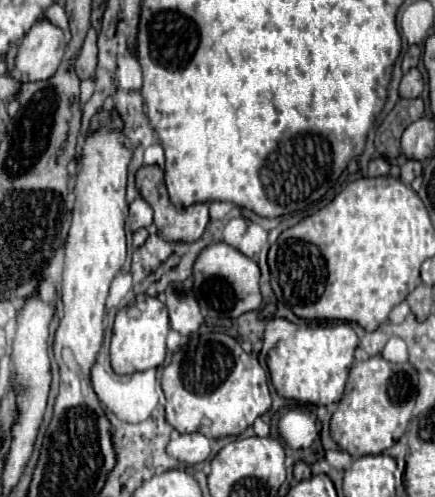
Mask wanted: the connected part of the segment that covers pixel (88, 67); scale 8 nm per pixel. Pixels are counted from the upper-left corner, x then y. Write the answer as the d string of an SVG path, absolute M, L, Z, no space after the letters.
M91 26L87 30L83 48L75 60L75 72L79 78L95 78L95 68L97 68L97 46L95 46L97 30Z

